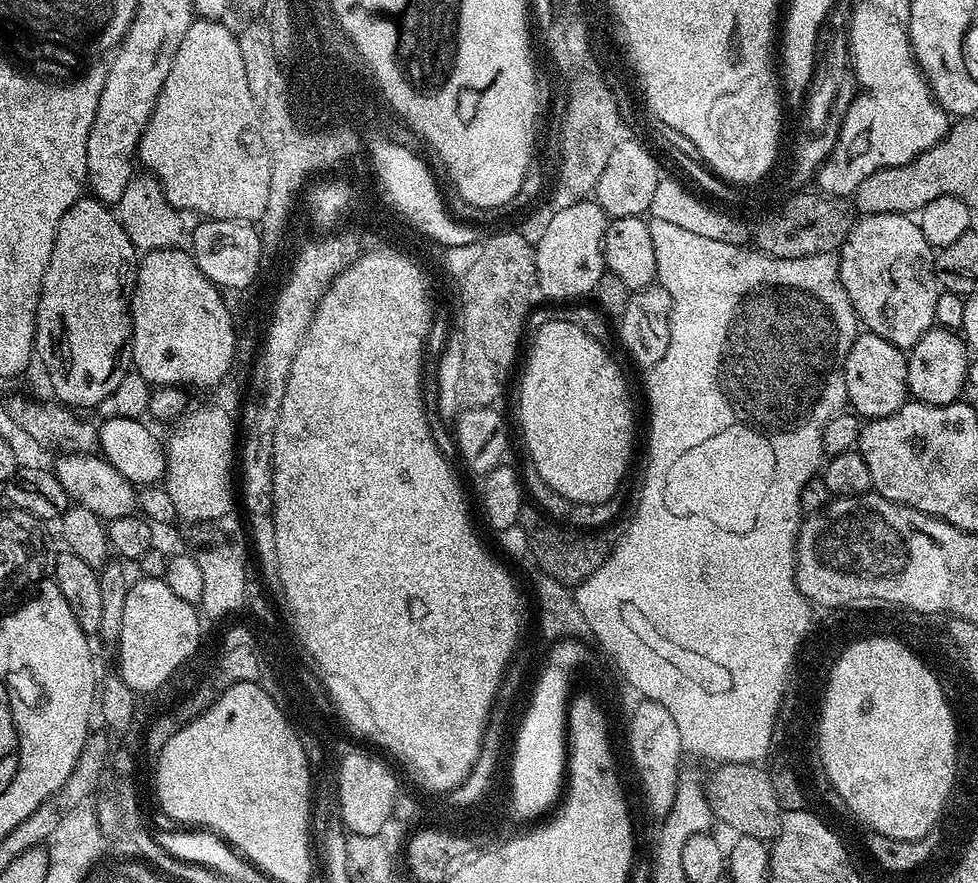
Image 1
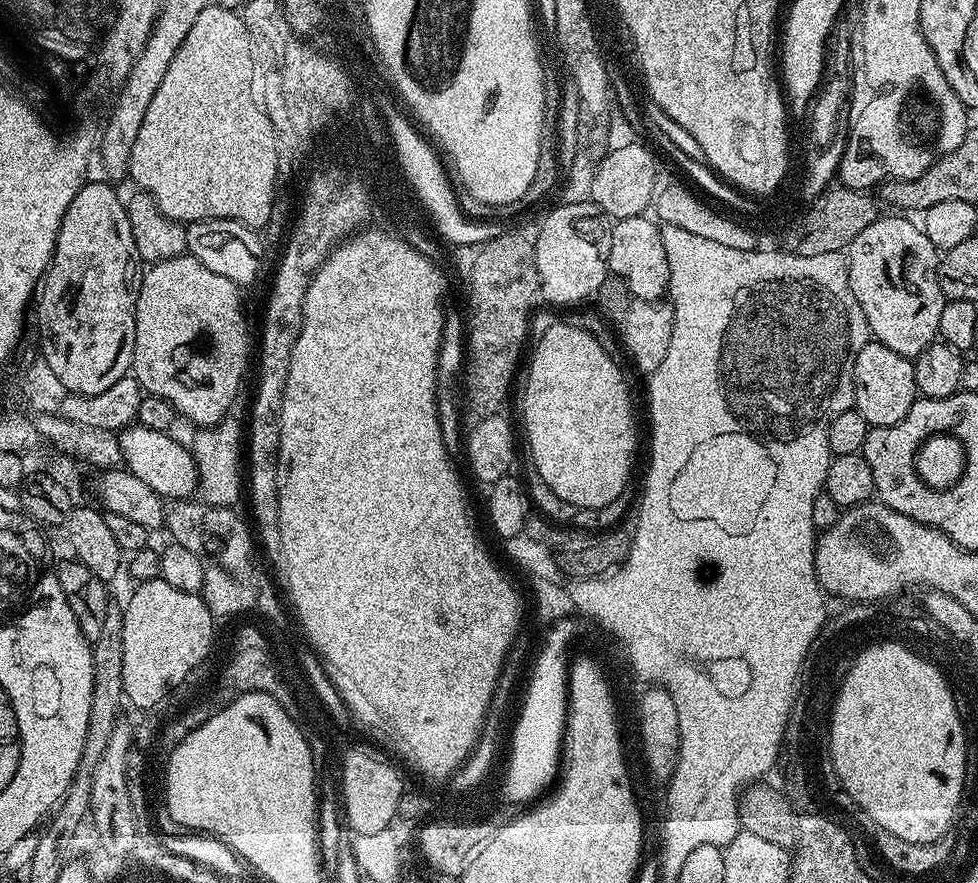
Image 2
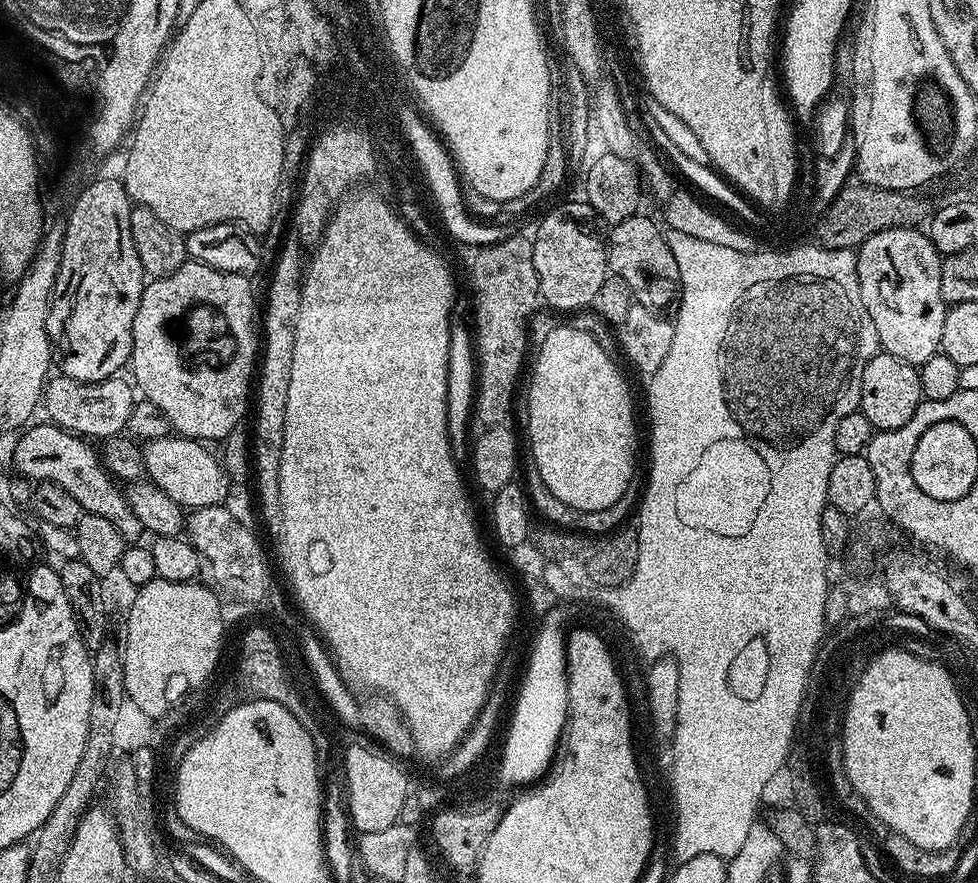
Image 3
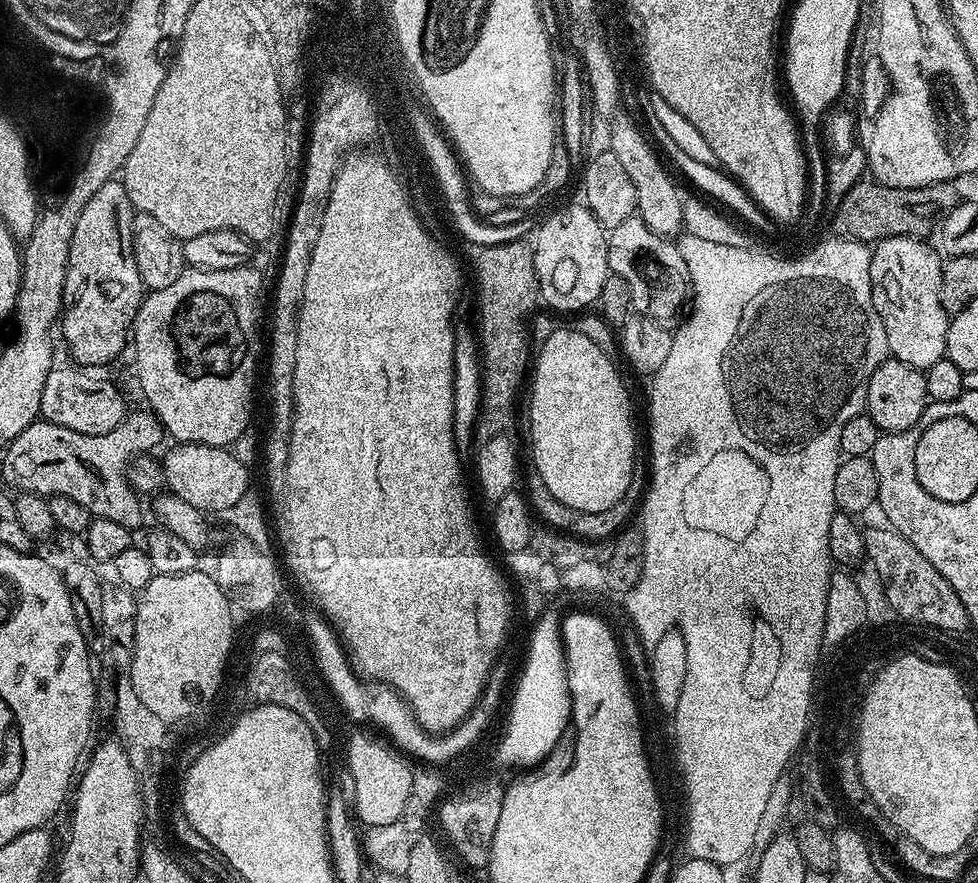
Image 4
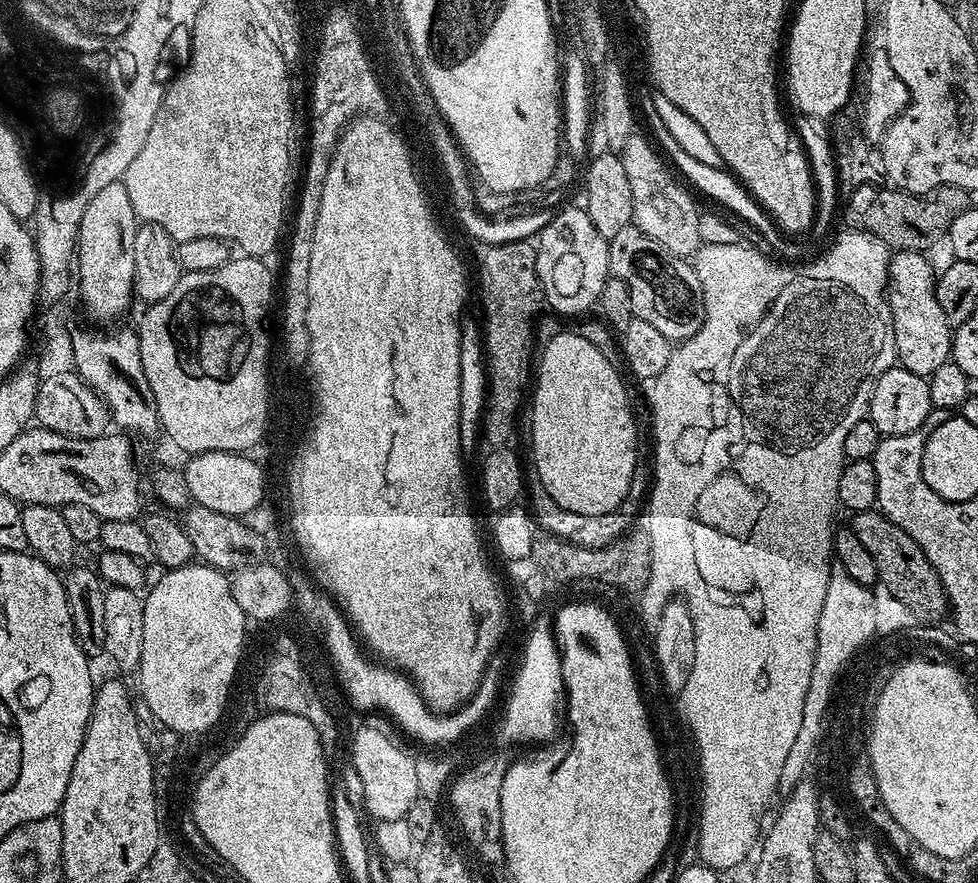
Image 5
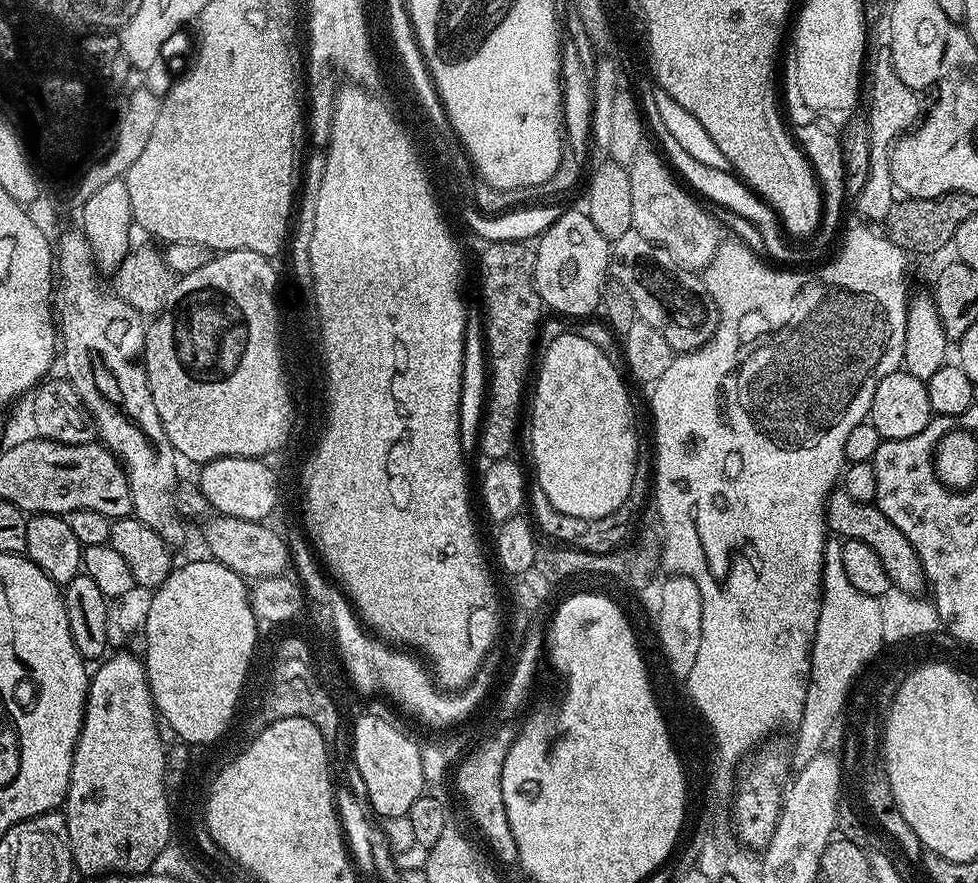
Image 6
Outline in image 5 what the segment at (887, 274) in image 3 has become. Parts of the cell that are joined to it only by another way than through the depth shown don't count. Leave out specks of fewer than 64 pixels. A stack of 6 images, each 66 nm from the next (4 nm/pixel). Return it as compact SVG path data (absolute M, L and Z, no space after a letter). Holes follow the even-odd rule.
M893 251L888 261L891 291L887 293L899 367L925 378L932 376L938 366L949 363L954 331L953 325L946 322L946 314L942 314L942 306L938 306L937 273L932 272L932 264L928 258L923 252Z

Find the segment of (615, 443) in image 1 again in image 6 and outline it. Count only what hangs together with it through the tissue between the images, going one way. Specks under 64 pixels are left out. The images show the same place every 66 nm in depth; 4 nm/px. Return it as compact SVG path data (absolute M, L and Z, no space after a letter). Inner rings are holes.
M568 330L561 336L554 337L549 342L544 357L541 360L539 357L538 360L538 371L534 376L536 393L533 396L531 393L530 396L530 404L532 400L532 464L536 467L534 484L535 487L542 490L542 494L546 494L546 498L550 498L550 506L554 506L554 510L562 510L562 514L570 514L574 518L602 518L606 514L618 510L626 502L627 496L630 494L631 483L634 480L637 435L637 428L633 424L634 409L632 410L632 400L628 397L628 388L624 385L624 380L620 377L620 372L616 367L618 367L617 361L602 354L602 350L598 350L598 346L594 346L594 342L586 342L586 338L579 336L575 330Z

